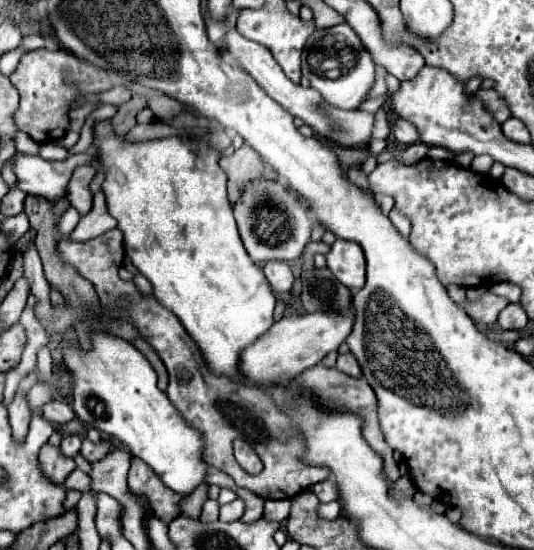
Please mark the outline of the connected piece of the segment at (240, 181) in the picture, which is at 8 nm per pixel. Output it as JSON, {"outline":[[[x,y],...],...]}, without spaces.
{"outline":[[[248,144],[234,150],[232,154],[224,154],[220,158],[220,166],[228,174],[228,196],[232,206],[240,200],[242,188],[254,178],[260,178],[264,170],[262,158]]]}

